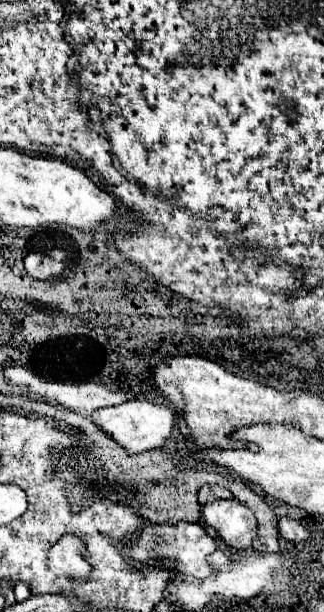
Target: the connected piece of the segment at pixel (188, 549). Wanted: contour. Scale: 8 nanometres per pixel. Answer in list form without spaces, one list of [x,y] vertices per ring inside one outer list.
[[[146,523],[140,539],[132,543],[132,547],[130,547],[130,551],[126,551],[126,555],[136,561],[142,561],[142,563],[152,563],[154,559],[162,561],[166,557],[174,557],[176,571],[182,571],[184,575],[194,575],[194,577],[206,579],[210,575],[216,575],[214,567],[206,561],[206,557],[212,555],[216,549],[218,549],[218,541],[214,537],[210,537],[206,533],[206,529],[198,523],[178,523],[178,525],[170,525],[170,523],[150,525],[150,523]]]

